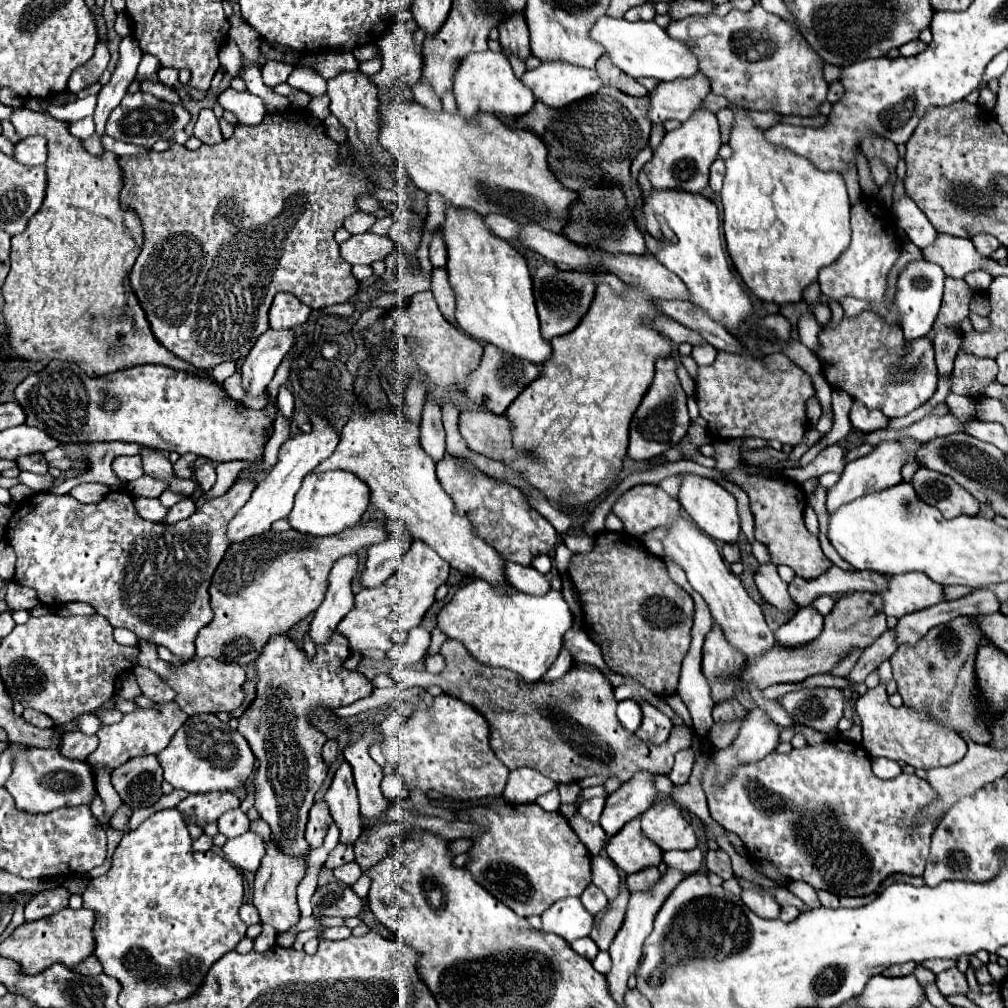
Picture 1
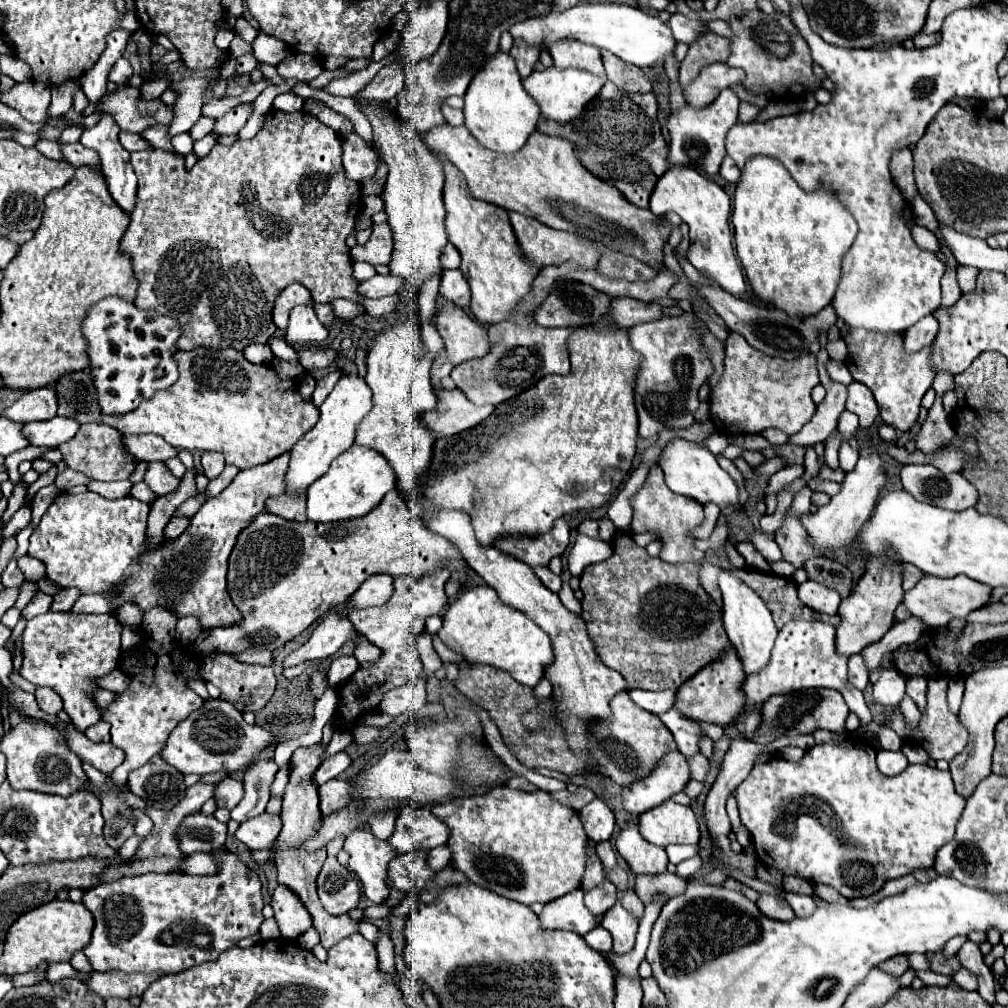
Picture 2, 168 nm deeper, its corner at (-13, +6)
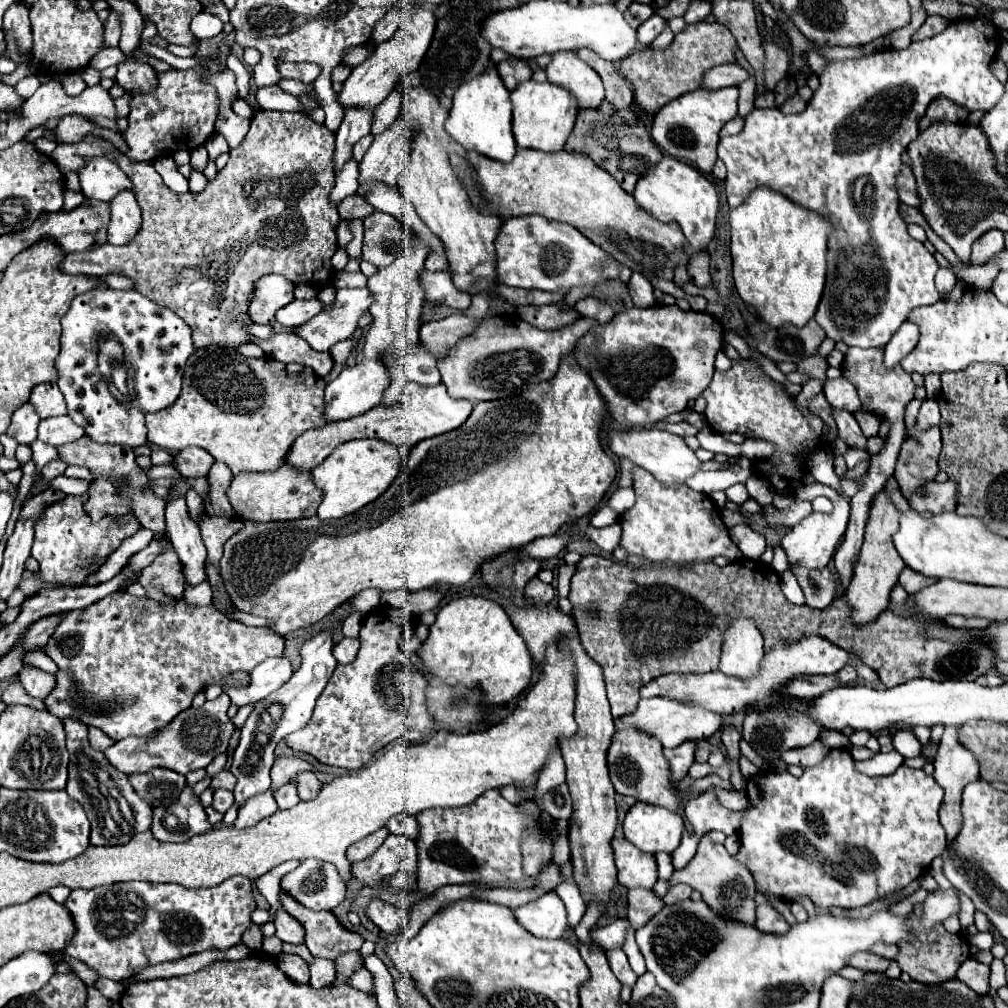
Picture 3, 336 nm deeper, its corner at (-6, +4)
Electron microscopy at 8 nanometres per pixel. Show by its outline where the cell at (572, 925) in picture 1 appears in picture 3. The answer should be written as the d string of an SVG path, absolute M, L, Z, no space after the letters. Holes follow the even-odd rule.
M555 891L545 893L537 901L517 907L513 915L517 923L535 937L559 939L567 929L567 911Z

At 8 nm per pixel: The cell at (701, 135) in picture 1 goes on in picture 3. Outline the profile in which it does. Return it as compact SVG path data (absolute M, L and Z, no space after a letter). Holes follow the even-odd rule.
M725 87L715 91L695 89L691 93L685 93L657 111L651 127L651 137L667 155L691 163L703 173L711 173L717 161L719 131L727 121L737 117L737 97L737 87Z

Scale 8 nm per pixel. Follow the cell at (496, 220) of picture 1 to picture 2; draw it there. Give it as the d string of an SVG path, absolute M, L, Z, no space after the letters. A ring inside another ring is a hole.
M510 213L510 221L514 225L514 233L518 237L518 243L524 251L524 255L536 263L540 269L546 265L562 265L566 261L578 261L584 267L592 267L598 263L598 253L594 253L594 249L586 247L578 237L578 233L570 233L570 231L556 231L550 229L548 225L542 225L538 219L534 217L526 217L522 213Z

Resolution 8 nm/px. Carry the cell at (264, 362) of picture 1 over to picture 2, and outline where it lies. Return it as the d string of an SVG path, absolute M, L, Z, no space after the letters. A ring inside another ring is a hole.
M294 307L284 339L290 347L302 347L306 343L322 343L328 337L328 329L318 321L312 307Z

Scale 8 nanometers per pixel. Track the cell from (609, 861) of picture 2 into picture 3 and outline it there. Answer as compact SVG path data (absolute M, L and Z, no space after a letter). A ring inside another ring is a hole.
M613 949L613 951L607 951L607 959L609 959L609 965L611 965L611 971L615 973L615 977L627 985L627 987L633 987L635 981L637 981L637 975L633 973L629 961L627 961L627 955L621 951L621 949Z

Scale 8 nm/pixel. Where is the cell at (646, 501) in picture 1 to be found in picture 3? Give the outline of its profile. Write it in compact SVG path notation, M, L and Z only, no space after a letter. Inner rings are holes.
M633 467L633 489L637 501L619 517L619 523L623 527L619 545L629 555L643 557L649 563L667 565L692 565L719 555L727 557L729 561L743 557L739 547L729 539L727 527L719 515L719 507L709 495L697 493L687 485L667 487L643 467Z

